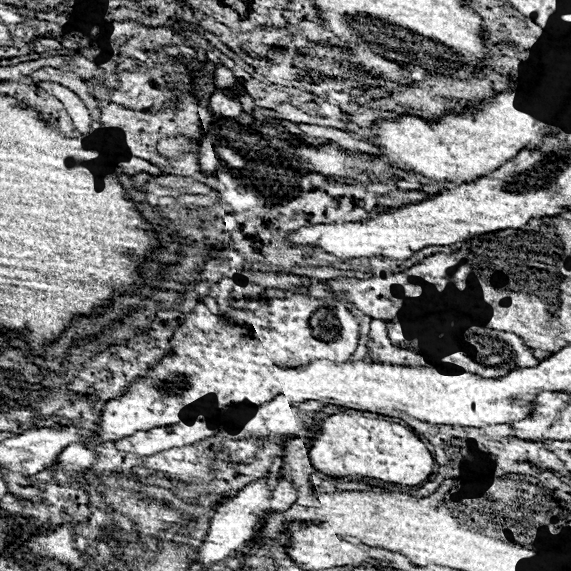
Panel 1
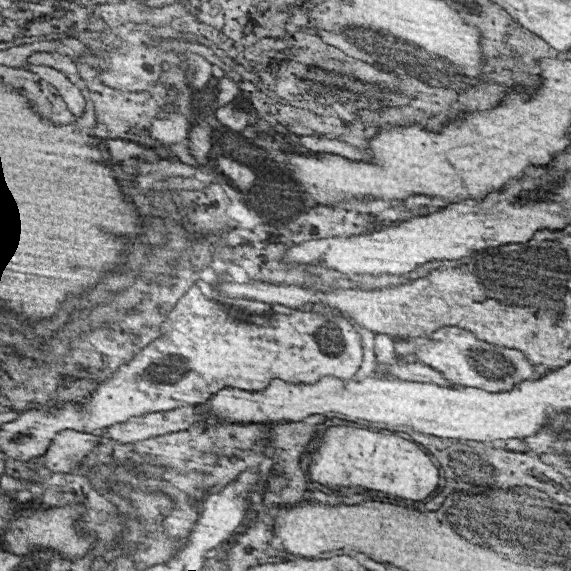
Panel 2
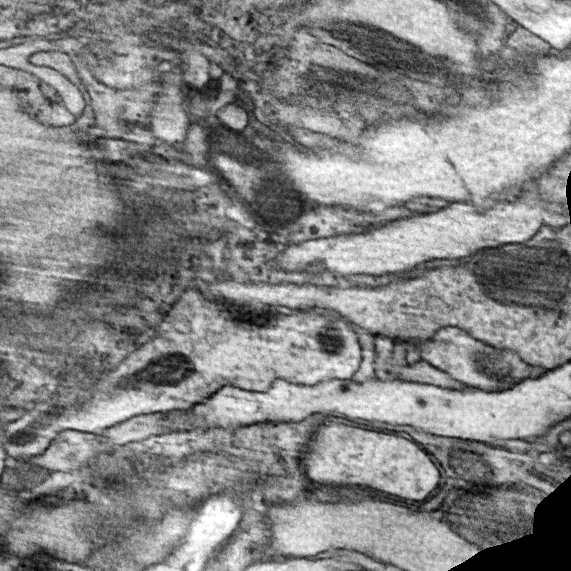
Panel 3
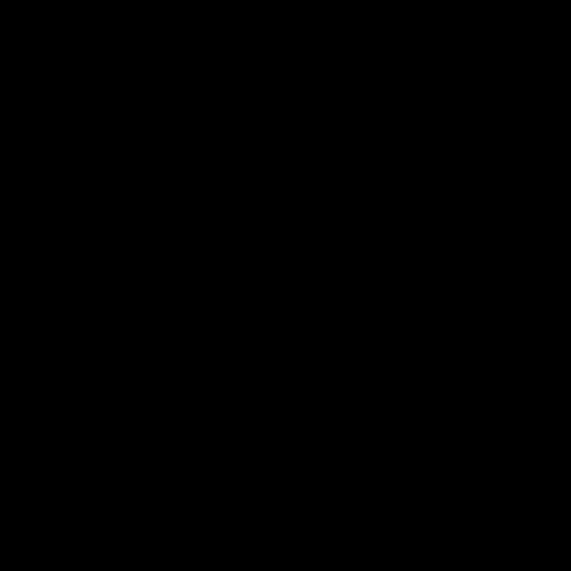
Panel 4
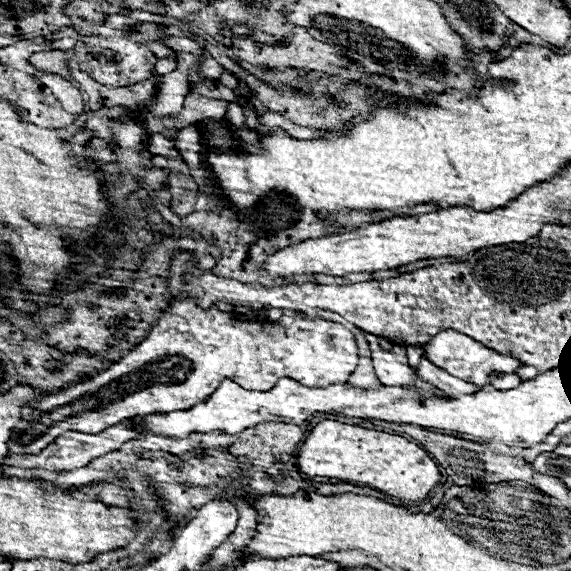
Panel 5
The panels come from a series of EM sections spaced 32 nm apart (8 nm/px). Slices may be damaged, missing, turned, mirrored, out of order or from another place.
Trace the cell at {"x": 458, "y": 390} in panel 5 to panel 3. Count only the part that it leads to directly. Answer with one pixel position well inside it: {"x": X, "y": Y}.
{"x": 423, "y": 374}

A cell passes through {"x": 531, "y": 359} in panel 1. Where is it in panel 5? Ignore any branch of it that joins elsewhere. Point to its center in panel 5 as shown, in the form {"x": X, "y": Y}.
{"x": 465, "y": 358}

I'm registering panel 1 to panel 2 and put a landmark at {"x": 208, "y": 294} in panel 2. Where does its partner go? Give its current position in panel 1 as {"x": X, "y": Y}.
{"x": 213, "y": 309}

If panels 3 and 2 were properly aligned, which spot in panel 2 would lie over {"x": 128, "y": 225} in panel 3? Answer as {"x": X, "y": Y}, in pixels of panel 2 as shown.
{"x": 128, "y": 225}

